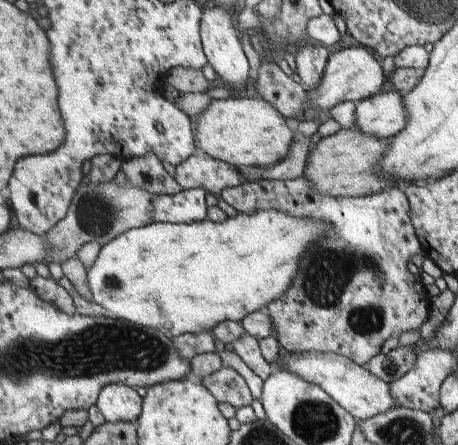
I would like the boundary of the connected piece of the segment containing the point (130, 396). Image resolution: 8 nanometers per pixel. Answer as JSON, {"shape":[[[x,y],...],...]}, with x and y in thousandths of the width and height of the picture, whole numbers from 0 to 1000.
{"shape":[[[247,861],[225,874],[214,910],[229,930],[234,948],[301,951],[314,924],[314,892],[295,876],[295,870]]]}

